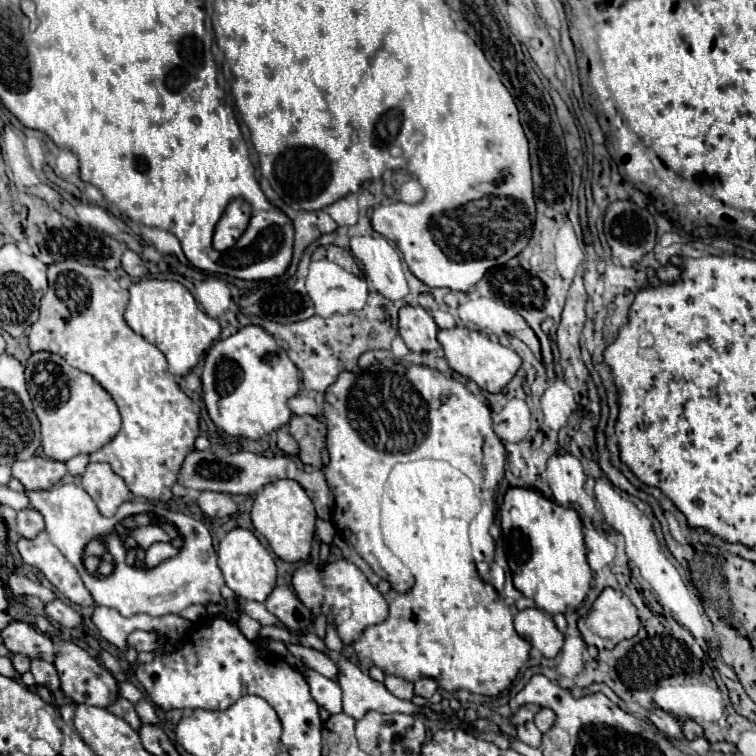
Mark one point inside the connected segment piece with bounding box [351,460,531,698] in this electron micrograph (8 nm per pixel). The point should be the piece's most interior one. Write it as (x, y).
(451, 626)

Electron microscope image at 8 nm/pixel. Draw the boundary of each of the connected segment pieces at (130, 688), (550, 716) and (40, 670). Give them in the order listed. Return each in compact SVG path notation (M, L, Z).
M123 680L123 682L119 682L117 686L119 686L119 694L121 694L123 698L127 698L129 702L133 702L133 704L143 698L143 692L141 692L133 682L129 682L129 680Z
M543 708L543 710L535 716L535 724L537 724L537 728L539 728L543 734L553 726L553 722L555 722L555 712L549 710L549 708Z
M31 660L31 674L33 674L37 686L45 686L45 688L49 688L51 692L55 692L55 690L61 688L57 670L55 670L55 666L53 666L51 662Z

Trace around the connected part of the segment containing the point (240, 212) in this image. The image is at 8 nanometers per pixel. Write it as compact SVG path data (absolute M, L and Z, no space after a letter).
M242 199L233 200L223 212L217 226L215 226L213 248L219 250L219 252L229 250L239 240L239 236L245 232L250 217L250 205Z

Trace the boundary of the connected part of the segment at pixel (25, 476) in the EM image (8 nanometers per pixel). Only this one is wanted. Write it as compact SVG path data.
M35 456L35 458L13 464L13 478L17 478L29 492L53 488L65 474L67 474L65 464L55 462L51 458Z

